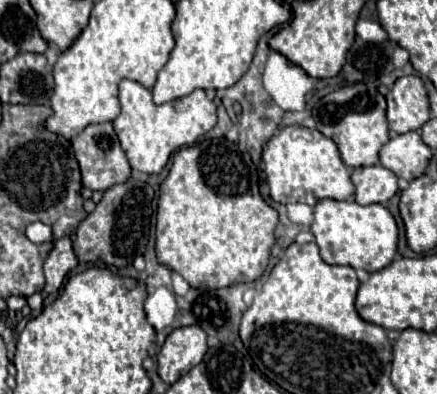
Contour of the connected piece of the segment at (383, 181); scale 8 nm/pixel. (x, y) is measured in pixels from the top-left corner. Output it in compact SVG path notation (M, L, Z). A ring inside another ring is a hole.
M383 166L355 168L351 172L357 204L385 204L397 194L397 176Z

